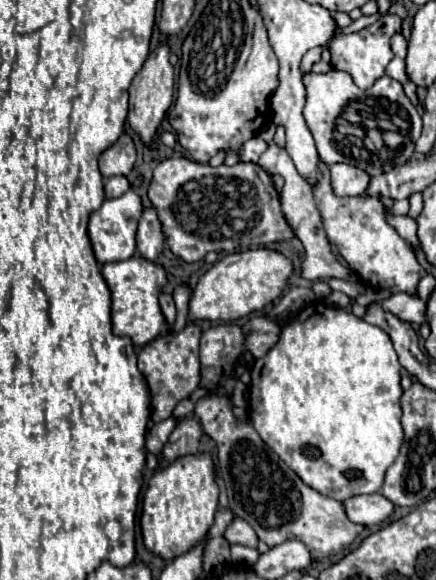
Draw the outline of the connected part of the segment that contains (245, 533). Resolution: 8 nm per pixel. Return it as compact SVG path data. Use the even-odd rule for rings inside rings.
M242 518L232 520L232 524L226 528L224 538L228 540L230 546L232 544L242 544L242 546L252 546L252 548L258 546L258 536L256 536L254 528Z

